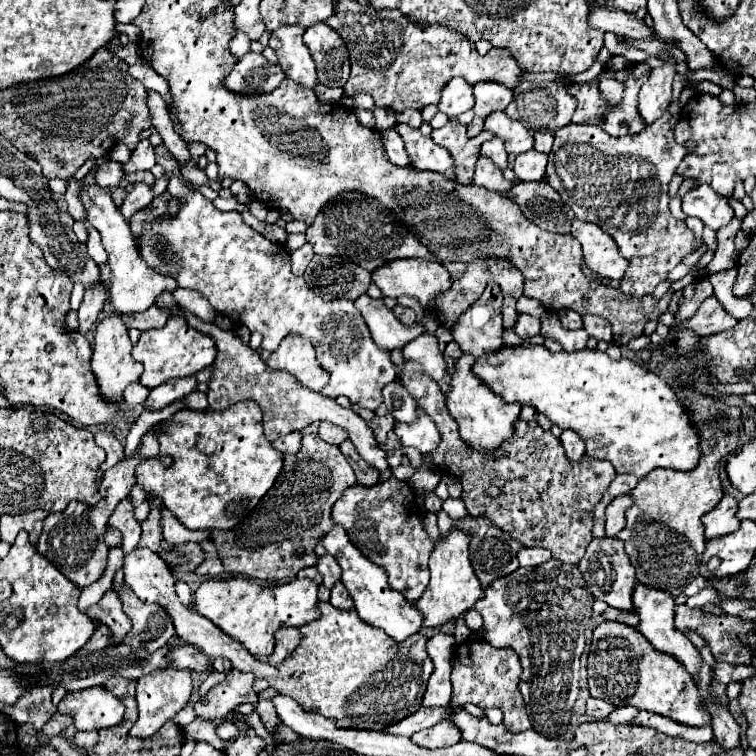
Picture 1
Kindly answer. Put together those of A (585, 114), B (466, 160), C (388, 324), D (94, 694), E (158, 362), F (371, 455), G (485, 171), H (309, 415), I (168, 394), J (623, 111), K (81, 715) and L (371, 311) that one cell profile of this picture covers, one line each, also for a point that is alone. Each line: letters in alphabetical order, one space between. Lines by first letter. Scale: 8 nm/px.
A J
B
C L
D K
E
F H
G
I

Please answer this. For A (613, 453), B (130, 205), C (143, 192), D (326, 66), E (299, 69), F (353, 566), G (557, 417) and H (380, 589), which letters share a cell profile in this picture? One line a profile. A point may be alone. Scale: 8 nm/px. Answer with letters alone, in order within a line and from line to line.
A G
B C
D
E
F H

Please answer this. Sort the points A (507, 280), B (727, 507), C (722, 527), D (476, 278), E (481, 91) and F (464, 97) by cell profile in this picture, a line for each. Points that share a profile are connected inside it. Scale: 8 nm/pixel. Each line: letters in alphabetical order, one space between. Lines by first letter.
A D
B C
E
F

